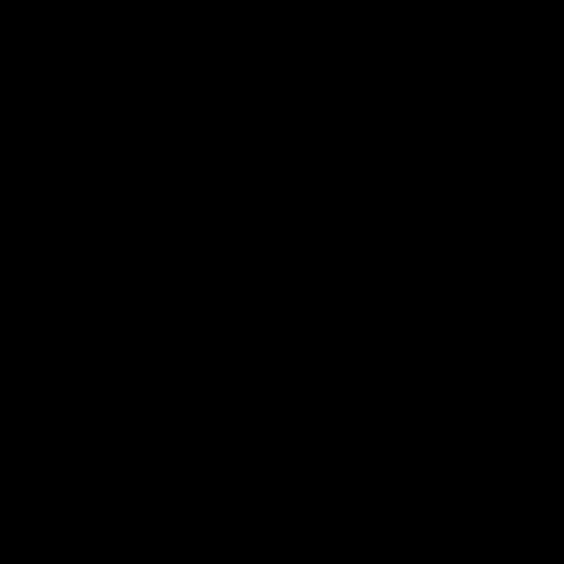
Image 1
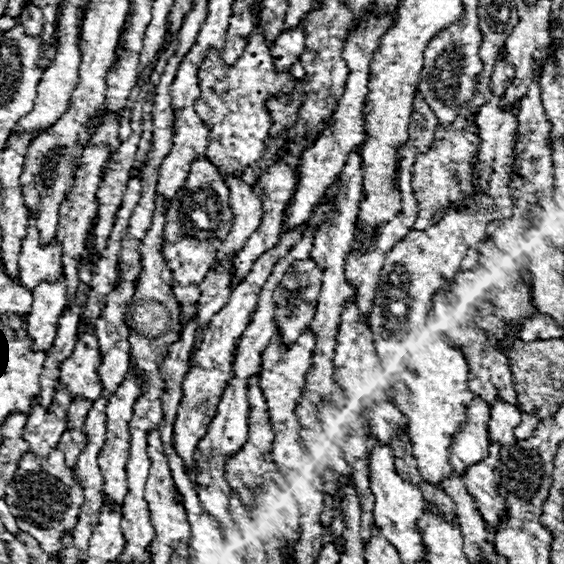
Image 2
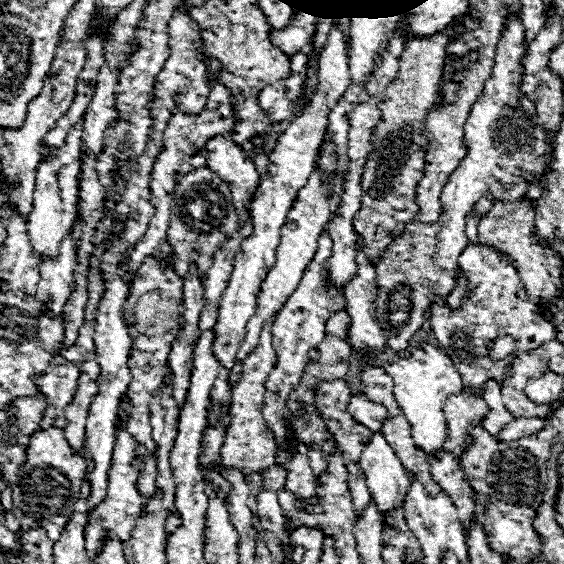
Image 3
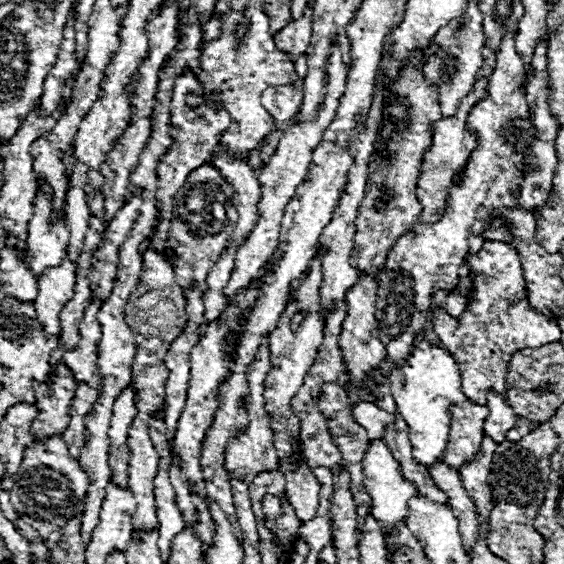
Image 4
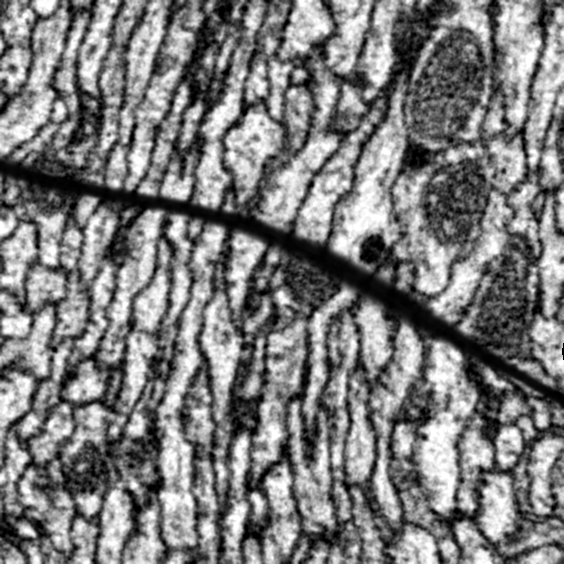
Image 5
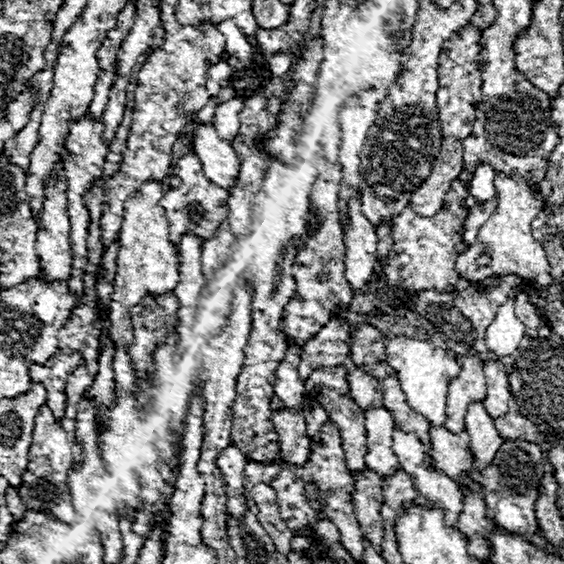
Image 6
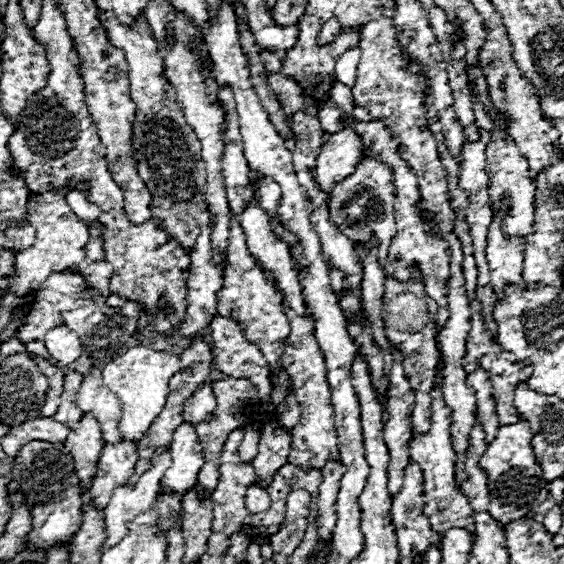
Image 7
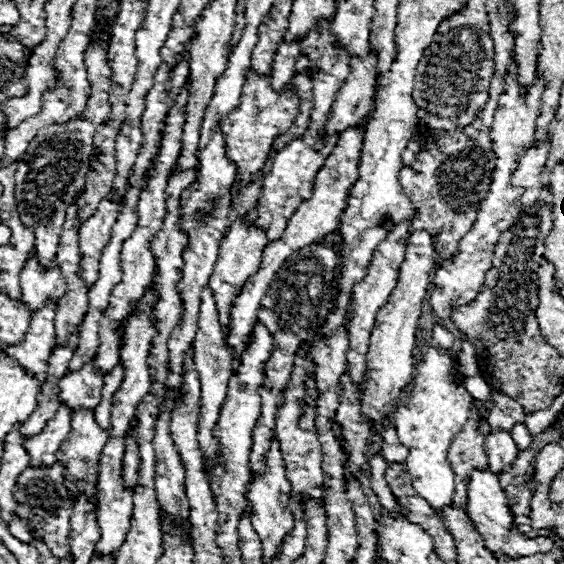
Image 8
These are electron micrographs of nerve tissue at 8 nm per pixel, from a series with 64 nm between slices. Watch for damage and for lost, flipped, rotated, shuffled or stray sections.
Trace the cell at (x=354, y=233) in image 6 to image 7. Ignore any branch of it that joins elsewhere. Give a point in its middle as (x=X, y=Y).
(x=204, y=279)

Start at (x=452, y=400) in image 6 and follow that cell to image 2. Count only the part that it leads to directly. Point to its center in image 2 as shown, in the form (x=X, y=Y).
(x=470, y=444)

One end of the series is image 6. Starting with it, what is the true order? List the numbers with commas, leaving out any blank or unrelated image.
6, 7, 3, 4, 2, 8, 5

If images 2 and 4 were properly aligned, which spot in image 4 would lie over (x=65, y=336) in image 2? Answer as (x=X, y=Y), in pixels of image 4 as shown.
(x=69, y=332)

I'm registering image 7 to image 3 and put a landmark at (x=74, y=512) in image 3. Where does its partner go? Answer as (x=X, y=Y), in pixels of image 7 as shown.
(x=489, y=512)

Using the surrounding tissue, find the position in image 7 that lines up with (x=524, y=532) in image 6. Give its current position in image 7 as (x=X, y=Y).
(x=42, y=537)

